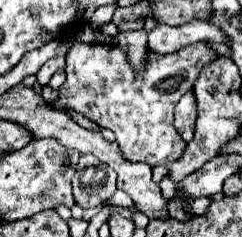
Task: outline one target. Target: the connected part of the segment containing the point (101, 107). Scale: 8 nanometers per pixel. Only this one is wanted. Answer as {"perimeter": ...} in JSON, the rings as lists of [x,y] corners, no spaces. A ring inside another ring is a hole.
{"perimeter":[[[75,42],[65,56],[67,80],[59,88],[57,100],[47,106],[59,112],[75,110],[101,128],[113,130],[117,146],[127,162],[169,166],[179,160],[187,146],[173,126],[173,108],[177,100],[193,88],[201,68],[213,62],[215,56],[217,52],[213,52],[205,42],[197,42],[175,54],[147,52],[145,70],[133,72],[129,56],[119,46]]]}

